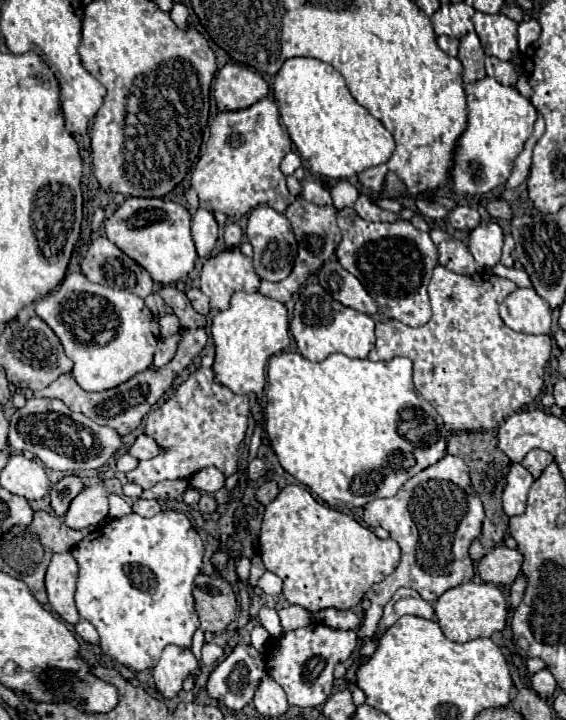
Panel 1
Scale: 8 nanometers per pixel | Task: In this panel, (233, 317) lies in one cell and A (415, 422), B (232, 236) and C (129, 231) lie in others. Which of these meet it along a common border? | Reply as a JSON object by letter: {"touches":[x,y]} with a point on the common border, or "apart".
{"A":{"touches":[267,366]},"B":"apart","C":"apart"}

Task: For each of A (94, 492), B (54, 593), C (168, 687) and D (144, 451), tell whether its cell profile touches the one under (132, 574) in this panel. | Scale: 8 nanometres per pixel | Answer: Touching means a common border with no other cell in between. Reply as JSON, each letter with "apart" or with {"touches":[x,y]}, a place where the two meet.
{"A":{"touches":[100,523]},"B":{"touches":[76,584]},"C":{"touches":[163,650]},"D":"apart"}

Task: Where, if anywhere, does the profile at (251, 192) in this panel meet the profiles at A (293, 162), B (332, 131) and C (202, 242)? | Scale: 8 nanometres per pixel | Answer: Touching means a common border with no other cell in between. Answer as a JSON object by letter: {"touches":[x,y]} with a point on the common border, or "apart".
{"A":{"touches":[281,162]},"B":{"touches":[282,122]},"C":{"touches":[206,209]}}

